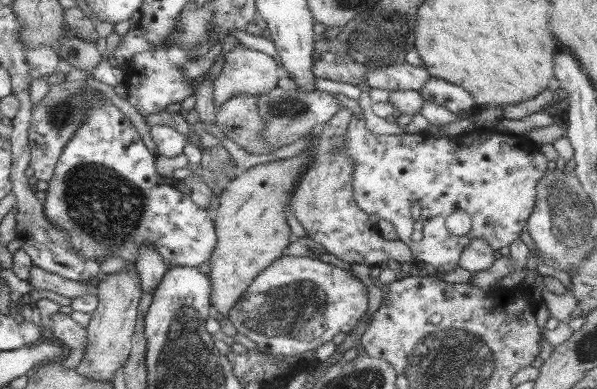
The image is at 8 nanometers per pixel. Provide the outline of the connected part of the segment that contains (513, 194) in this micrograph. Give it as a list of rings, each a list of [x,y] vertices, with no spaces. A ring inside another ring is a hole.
[[[352,113],[350,124],[348,124],[348,132],[346,132],[346,140],[344,140],[342,148],[338,148],[338,151],[344,153],[344,155],[348,155],[350,159],[354,159],[354,180],[352,180],[352,187],[354,187],[354,197],[360,209],[375,219],[382,218],[391,221],[399,239],[409,246],[414,257],[422,264],[430,263],[430,265],[433,265],[438,274],[445,274],[457,268],[464,247],[466,247],[472,239],[484,239],[493,250],[499,250],[501,247],[508,247],[513,241],[516,241],[516,239],[520,237],[524,225],[527,224],[528,218],[534,209],[534,205],[536,205],[536,185],[538,185],[538,179],[544,177],[546,171],[552,166],[547,157],[540,151],[540,145],[528,139],[526,135],[489,134],[486,129],[473,130],[467,137],[456,139],[456,141],[453,141],[452,137],[436,138],[436,136],[428,133],[428,130],[424,130],[419,134],[402,133],[400,135],[374,135],[374,133],[370,133],[370,131],[366,129],[366,121],[363,113]],[[414,204],[421,207],[420,219],[423,220],[424,238],[419,243],[410,238],[409,232],[414,221],[410,209]],[[454,211],[466,211],[466,213],[470,215],[472,227],[470,227],[470,231],[468,231],[466,235],[452,235],[452,233],[448,231],[446,219],[448,219],[448,216],[454,213]]]

